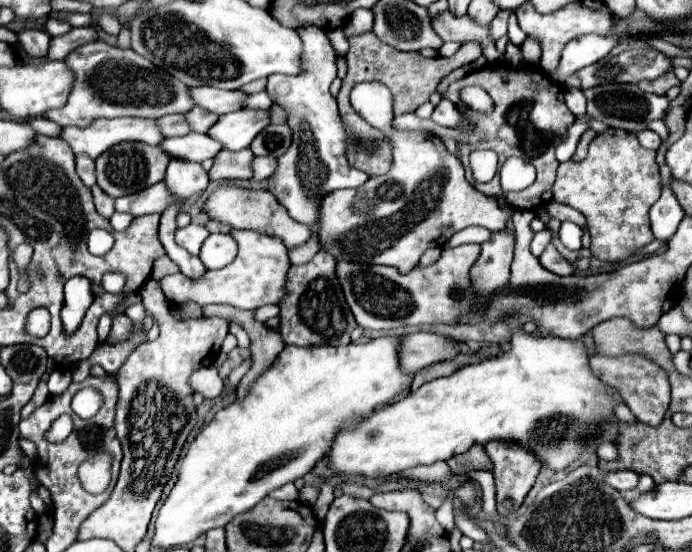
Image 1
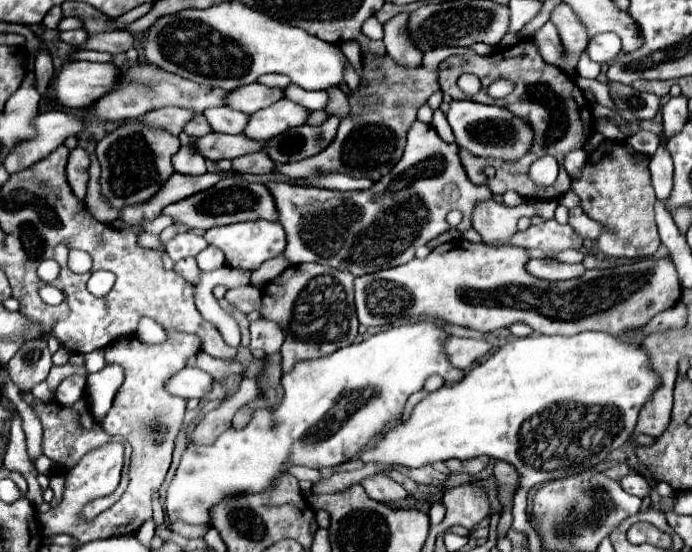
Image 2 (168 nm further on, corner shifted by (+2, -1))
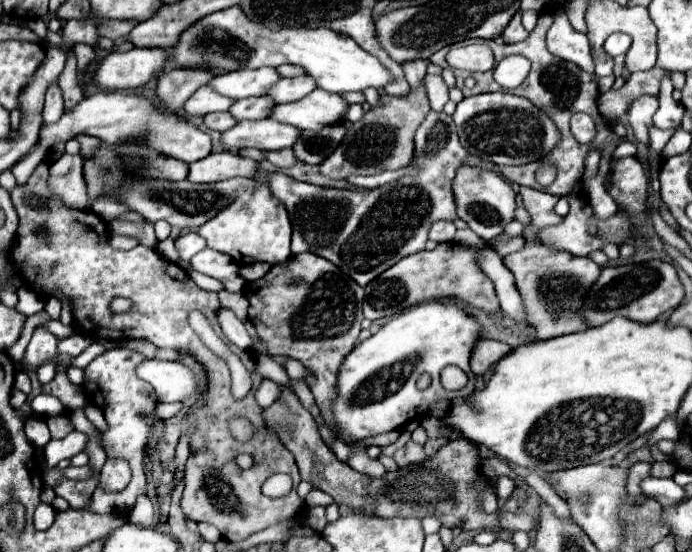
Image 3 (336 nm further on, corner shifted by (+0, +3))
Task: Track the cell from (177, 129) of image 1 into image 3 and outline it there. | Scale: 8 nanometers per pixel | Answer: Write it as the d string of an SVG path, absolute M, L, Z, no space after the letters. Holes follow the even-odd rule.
M208 113L208 115L204 117L204 125L206 125L208 129L220 131L220 133L232 129L236 123L238 123L238 121L236 121L230 113Z

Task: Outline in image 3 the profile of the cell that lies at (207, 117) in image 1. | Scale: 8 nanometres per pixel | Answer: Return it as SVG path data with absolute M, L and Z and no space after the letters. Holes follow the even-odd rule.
M246 97L246 99L240 99L232 105L230 113L238 119L238 121L244 121L244 119L264 119L268 115L272 115L272 109L276 107L276 103L272 103L272 99L268 97Z

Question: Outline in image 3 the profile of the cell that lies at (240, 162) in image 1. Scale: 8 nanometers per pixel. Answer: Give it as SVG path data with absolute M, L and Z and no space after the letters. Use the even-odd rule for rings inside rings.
M278 149L278 151L268 151L266 159L276 165L276 167L292 167L298 159L292 149Z

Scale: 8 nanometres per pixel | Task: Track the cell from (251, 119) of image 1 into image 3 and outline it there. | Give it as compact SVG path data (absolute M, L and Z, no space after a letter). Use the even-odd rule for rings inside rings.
M316 89L312 95L306 95L300 101L276 105L272 117L280 119L280 123L318 131L320 127L342 123L348 107L350 103L344 97Z

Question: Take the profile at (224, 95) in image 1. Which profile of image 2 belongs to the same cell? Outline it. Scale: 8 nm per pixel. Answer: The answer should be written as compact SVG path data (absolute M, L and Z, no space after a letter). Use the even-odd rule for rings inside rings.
M250 83L246 87L238 87L224 95L226 107L242 111L242 113L258 111L260 107L268 107L268 103L274 103L278 99L282 99L282 89L278 87L272 89L260 83Z

